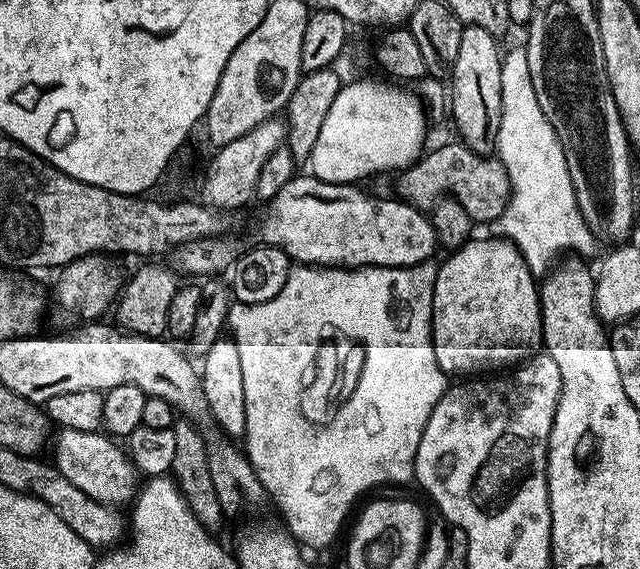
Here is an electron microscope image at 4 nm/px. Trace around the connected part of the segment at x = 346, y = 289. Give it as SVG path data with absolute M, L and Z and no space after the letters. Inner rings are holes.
M433 262L417 264L414 268L326 268L324 266L302 264L290 267L287 282L283 282L283 290L279 290L279 294L275 294L275 298L271 298L262 304L234 303L230 307L227 328L231 333L231 339L237 343L239 363L243 366L243 398L247 406L247 426L245 427L243 443L249 447L247 449L249 463L253 465L258 478L261 479L261 484L265 488L268 499L270 501L274 500L281 507L281 512L285 515L286 525L284 524L284 527L289 535L306 549L327 547L336 538L337 531L340 530L341 523L344 522L345 515L349 512L349 507L368 488L377 488L380 484L405 484L408 480L412 481L414 479L413 463L415 462L415 454L419 450L419 438L423 438L423 430L427 426L427 418L431 418L431 410L437 405L439 398L445 393L447 387L447 381L445 381L447 380L447 373L435 362L435 350L433 349L433 295L435 294L437 269L438 265L436 263L433 264Z

